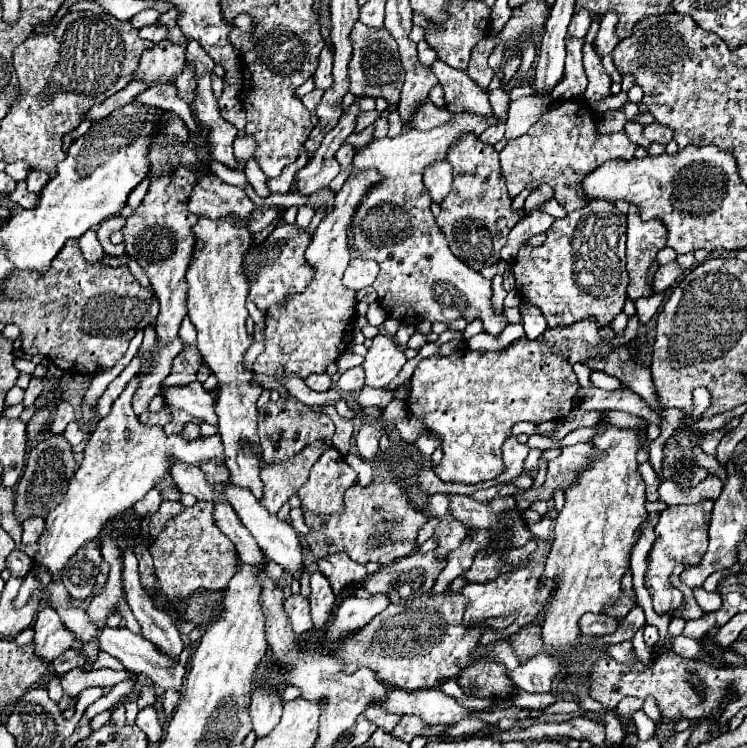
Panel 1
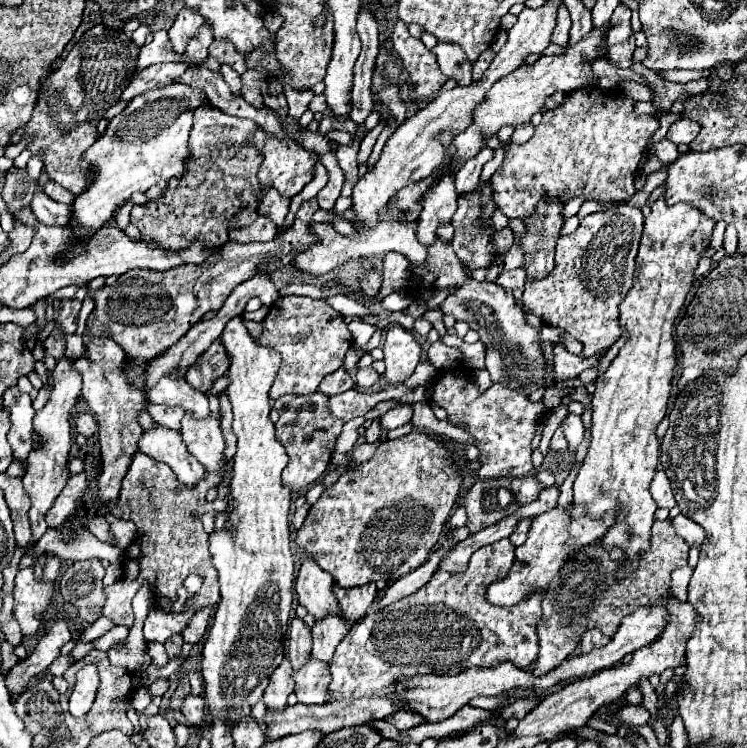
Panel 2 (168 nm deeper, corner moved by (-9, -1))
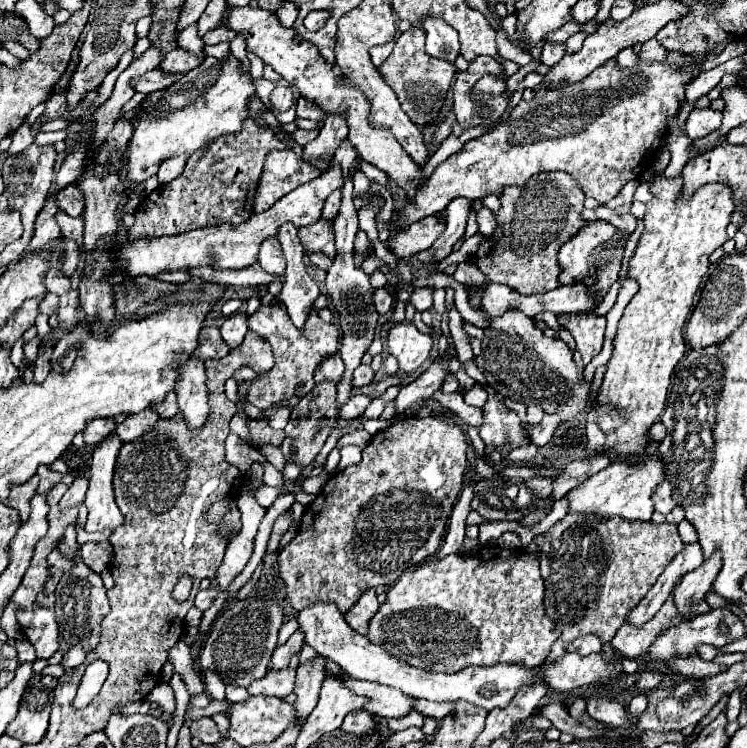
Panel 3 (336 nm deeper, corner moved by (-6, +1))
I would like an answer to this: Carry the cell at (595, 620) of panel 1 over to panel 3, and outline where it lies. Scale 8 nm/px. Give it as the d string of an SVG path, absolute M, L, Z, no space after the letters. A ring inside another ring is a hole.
M595 634L583 636L581 640L575 640L575 644L567 646L567 652L577 652L579 656L589 656L589 654L597 654L601 652L601 640Z

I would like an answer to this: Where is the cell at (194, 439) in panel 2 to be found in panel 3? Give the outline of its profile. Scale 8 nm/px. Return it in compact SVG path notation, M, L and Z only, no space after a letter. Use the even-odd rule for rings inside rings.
M187 360L181 366L181 376L177 380L175 394L189 432L199 432L209 418L209 392L205 382L207 376L201 360Z

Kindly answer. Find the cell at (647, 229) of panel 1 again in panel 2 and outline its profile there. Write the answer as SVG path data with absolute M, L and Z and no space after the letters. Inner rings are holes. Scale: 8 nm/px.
M664 200L652 204L650 216L644 220L634 284L620 302L620 326L626 334L626 344L606 374L596 380L592 394L592 442L574 480L572 516L588 514L600 518L606 510L620 506L616 524L602 536L604 548L618 546L628 556L634 556L618 570L618 578L632 574L638 566L640 550L650 546L650 528L658 508L650 494L650 482L660 460L656 426L666 416L672 378L678 366L674 324L692 288L700 256L710 248L714 226L716 220L706 218L694 206L666 206Z

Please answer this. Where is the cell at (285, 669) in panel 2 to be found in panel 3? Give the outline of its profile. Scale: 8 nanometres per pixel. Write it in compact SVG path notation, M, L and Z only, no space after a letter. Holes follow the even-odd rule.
M297 630L283 646L277 646L275 652L273 652L273 658L271 658L271 668L273 668L273 670L283 670L283 668L287 668L289 658L297 652L297 644L303 644L303 640L305 640L303 632Z

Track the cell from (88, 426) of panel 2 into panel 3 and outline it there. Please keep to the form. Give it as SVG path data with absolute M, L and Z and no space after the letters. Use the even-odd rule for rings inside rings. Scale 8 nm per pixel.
M93 418L87 422L83 430L83 438L87 444L99 444L103 438L107 438L115 430L115 420L113 418Z

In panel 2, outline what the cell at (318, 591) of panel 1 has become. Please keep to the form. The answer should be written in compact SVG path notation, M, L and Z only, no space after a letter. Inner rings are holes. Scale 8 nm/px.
M328 616L314 624L312 628L312 652L310 656L322 662L330 662L334 656L336 646L342 642L342 638L348 634L348 626L338 616Z

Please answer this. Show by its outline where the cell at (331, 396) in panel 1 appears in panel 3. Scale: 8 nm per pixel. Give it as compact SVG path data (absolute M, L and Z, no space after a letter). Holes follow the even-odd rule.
M357 394L357 396L349 396L349 400L345 404L341 404L341 412L339 412L339 418L341 420L347 420L347 422L353 422L355 418L359 418L365 408L369 406L373 398L367 396L367 394Z

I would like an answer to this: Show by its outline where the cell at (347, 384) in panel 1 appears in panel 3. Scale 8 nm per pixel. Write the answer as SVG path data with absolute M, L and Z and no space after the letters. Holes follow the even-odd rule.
M361 364L359 368L355 368L353 372L353 386L367 386L373 382L373 370L371 366Z

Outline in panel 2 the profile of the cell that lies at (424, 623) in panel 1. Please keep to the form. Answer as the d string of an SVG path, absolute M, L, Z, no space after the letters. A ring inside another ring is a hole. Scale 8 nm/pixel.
M498 540L494 544L478 548L468 568L462 574L436 572L432 580L422 586L416 594L410 594L382 610L374 610L362 622L356 622L346 638L336 648L336 654L330 662L332 682L330 682L330 702L342 698L362 698L362 696L394 696L400 694L402 686L396 684L400 676L414 674L458 674L458 670L476 668L494 668L502 662L512 662L518 668L528 668L538 658L540 640L538 640L538 622L542 616L540 602L542 594L532 594L514 606L494 606L486 600L486 588L498 578L506 576L506 570L514 564L514 546L510 540Z

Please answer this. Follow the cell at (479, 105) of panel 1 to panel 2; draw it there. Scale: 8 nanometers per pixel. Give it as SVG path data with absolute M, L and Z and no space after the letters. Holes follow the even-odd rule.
M438 42L432 50L438 58L442 74L456 78L460 86L472 84L472 64L468 62L464 50L458 44L448 44L448 42Z

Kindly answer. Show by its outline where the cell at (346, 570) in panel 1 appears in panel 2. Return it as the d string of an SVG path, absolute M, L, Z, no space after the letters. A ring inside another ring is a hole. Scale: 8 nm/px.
M374 582L364 584L364 586L356 586L350 590L334 586L334 594L340 602L340 608L342 608L346 622L354 624L354 622L362 620L364 614L368 612L368 608L374 604L374 600L378 596L378 588Z

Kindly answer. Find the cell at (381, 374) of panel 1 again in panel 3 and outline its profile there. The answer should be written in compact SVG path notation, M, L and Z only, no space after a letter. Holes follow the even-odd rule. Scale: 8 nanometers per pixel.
M393 324L387 334L387 352L397 358L399 370L413 372L429 356L433 340L429 334L419 332L413 324Z

